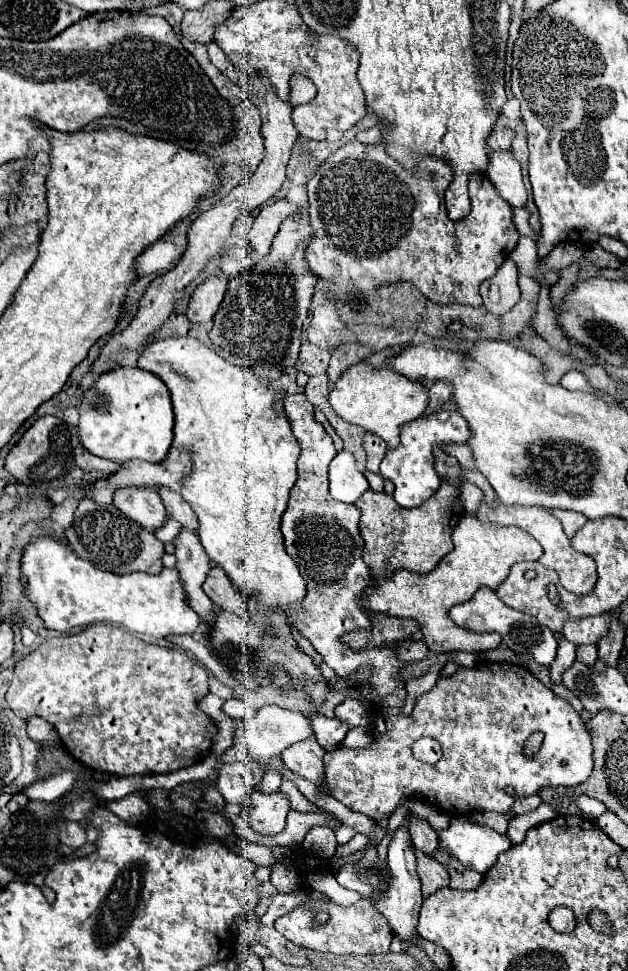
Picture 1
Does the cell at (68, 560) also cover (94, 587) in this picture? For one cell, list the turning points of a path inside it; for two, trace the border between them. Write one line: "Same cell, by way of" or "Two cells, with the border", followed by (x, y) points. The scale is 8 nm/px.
Same cell, by way of (68, 577)

